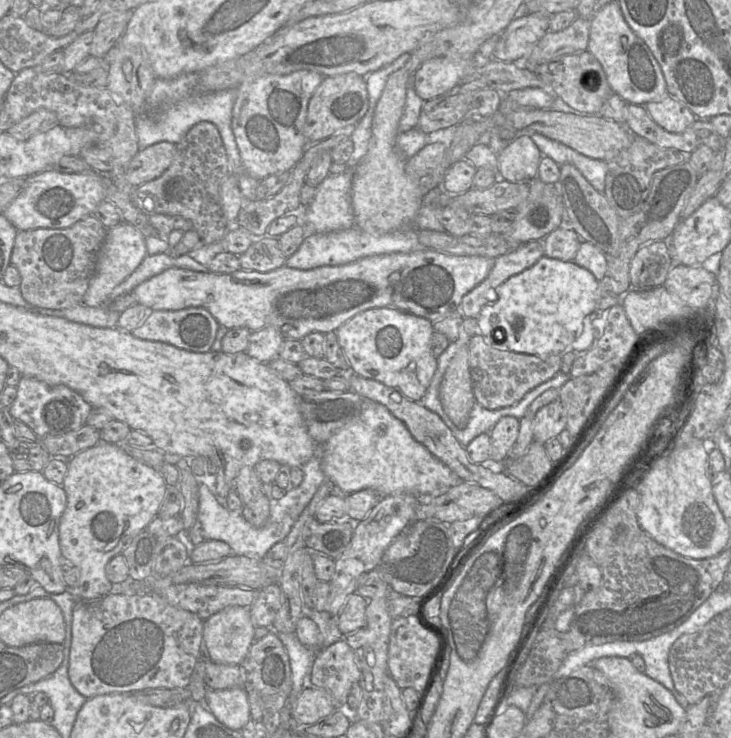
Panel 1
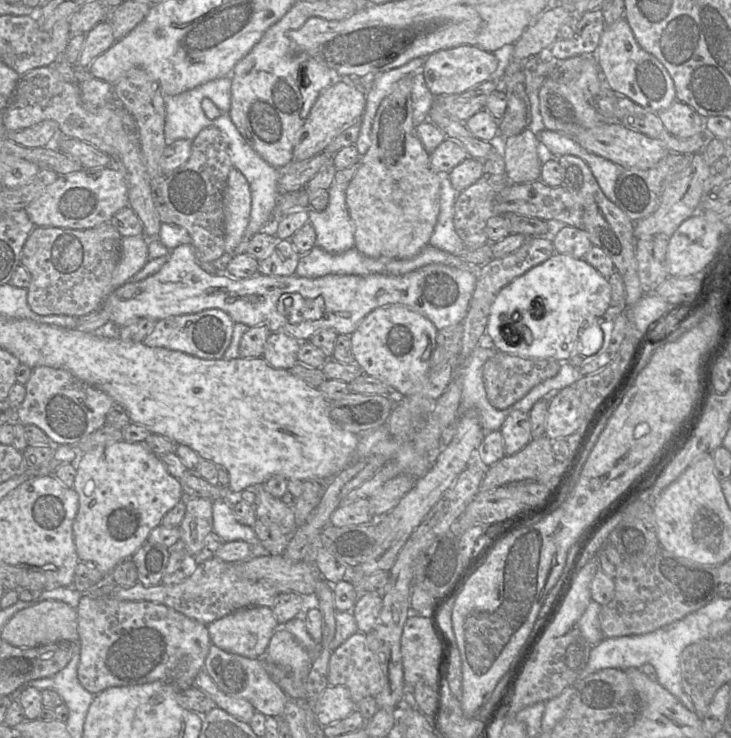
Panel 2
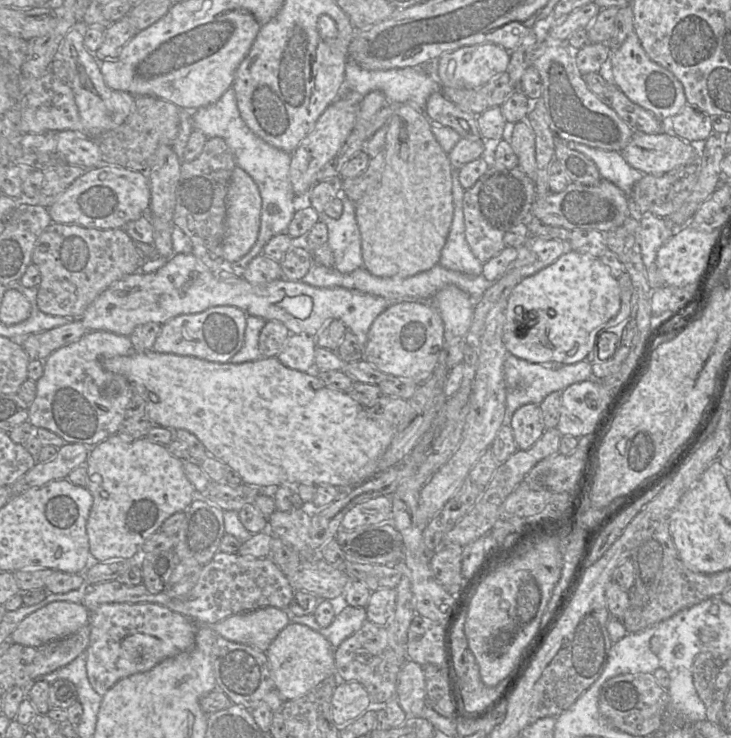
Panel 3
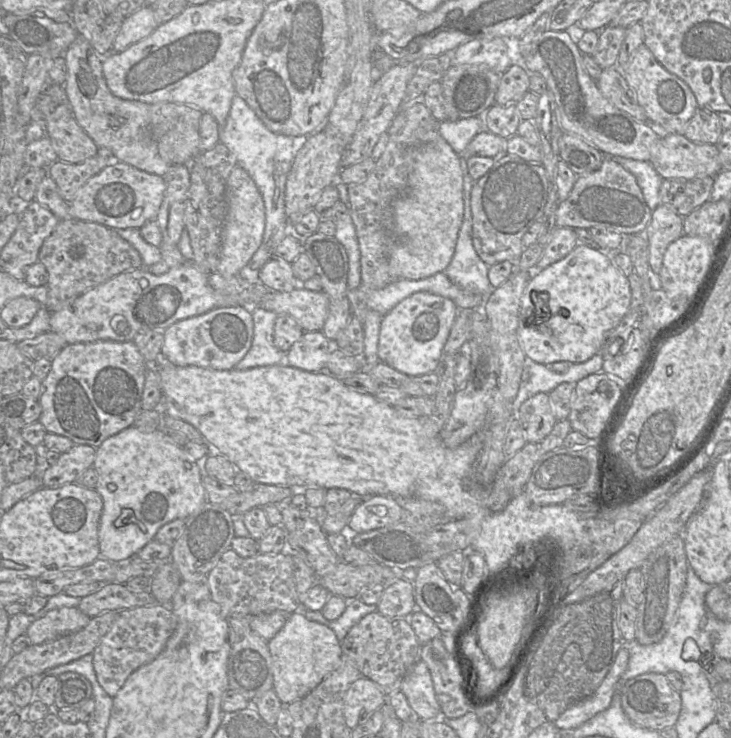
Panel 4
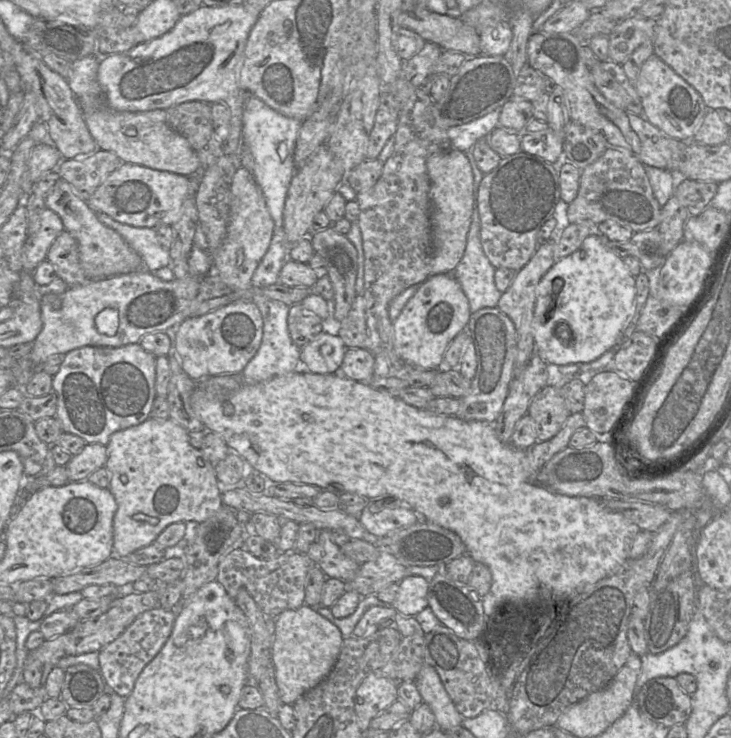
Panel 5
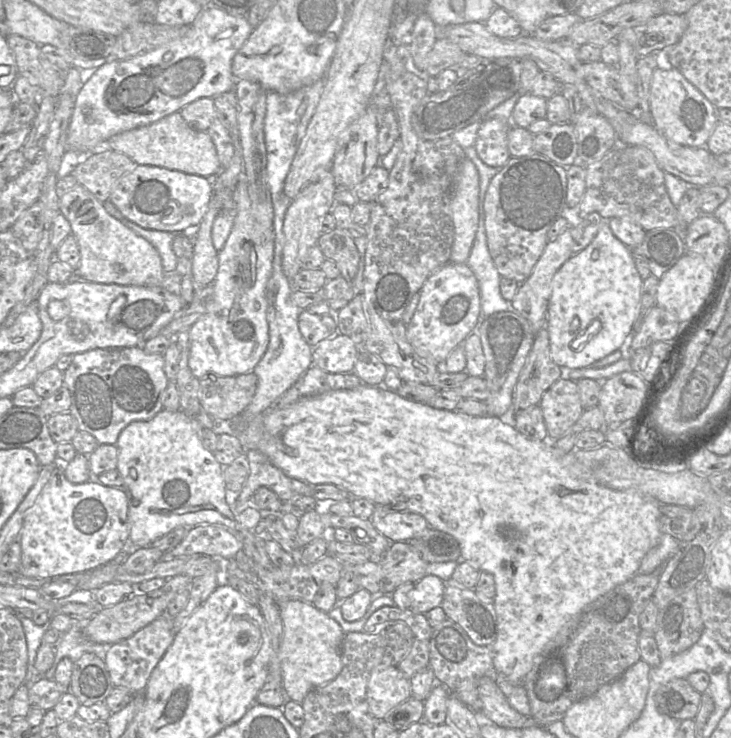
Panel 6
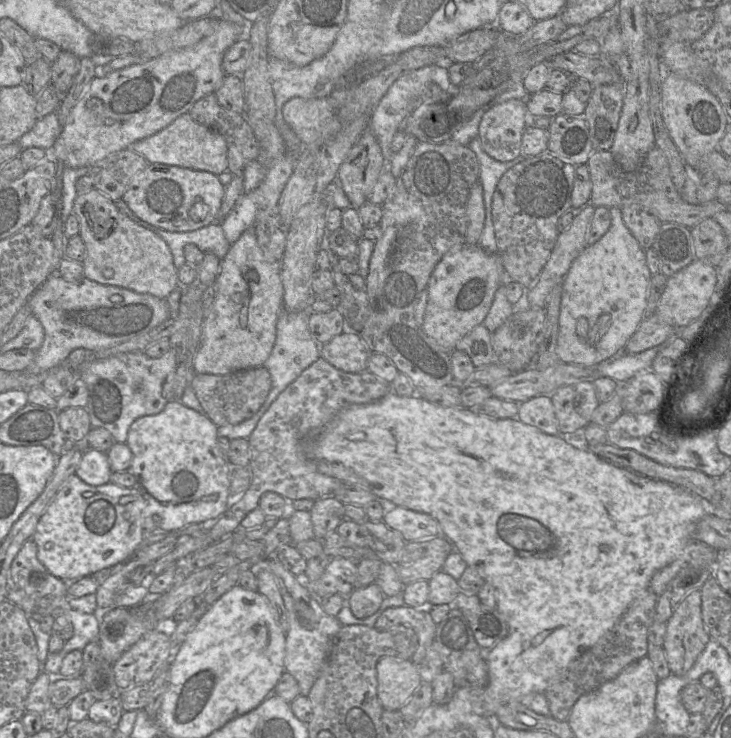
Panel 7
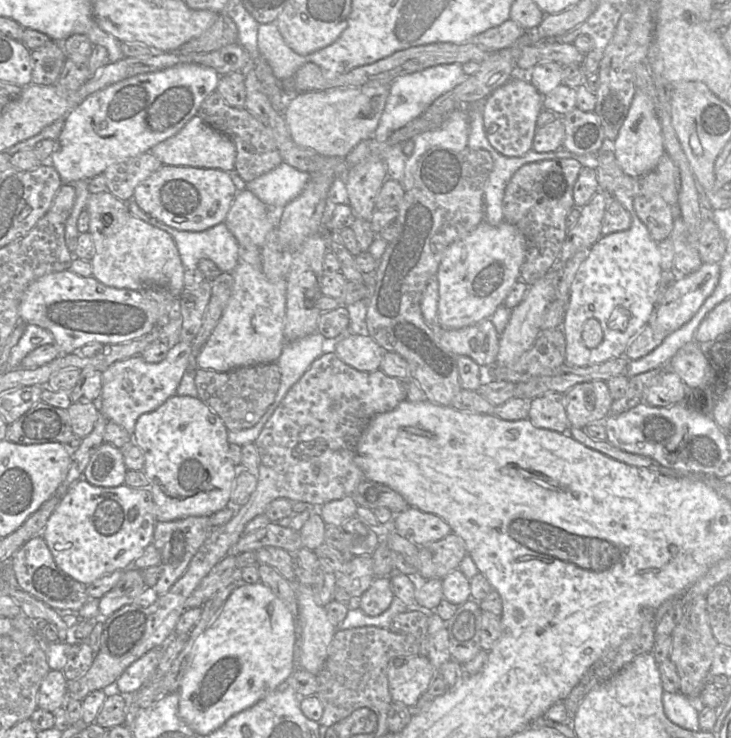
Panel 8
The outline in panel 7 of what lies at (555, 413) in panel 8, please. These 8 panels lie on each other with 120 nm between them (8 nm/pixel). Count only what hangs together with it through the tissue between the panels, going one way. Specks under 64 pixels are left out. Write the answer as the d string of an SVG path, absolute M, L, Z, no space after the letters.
M550 395L533 397L519 404L518 418L542 432L558 436L558 422Z

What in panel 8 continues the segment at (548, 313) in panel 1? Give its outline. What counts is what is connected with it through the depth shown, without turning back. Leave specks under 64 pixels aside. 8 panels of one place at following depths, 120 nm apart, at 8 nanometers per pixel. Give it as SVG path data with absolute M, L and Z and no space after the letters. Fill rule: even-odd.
M622 188L616 189L612 194L630 213L631 226L627 230L601 236L590 247L587 258L580 264L572 281L569 301L561 326L566 340L565 363L571 366L589 366L624 356L631 339L650 320L654 319L656 292L662 273L658 244L650 236L647 227L637 217L633 206L634 198ZM590 318L597 319L603 331L603 339L596 348L587 348L582 339L583 324Z

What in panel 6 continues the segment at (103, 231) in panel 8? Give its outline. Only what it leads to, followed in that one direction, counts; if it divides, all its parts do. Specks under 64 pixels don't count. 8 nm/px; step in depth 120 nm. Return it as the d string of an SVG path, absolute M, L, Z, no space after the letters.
M77 184L59 198L59 208L71 225L80 249L77 276L99 284L162 286L166 276L158 251L144 238L112 217L103 203Z

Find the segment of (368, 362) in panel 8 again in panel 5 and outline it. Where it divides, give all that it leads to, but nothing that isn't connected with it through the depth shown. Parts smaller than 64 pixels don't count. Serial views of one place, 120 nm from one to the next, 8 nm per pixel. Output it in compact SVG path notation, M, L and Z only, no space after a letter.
M323 330L300 348L300 361L312 373L332 374L340 368L347 347L339 336Z

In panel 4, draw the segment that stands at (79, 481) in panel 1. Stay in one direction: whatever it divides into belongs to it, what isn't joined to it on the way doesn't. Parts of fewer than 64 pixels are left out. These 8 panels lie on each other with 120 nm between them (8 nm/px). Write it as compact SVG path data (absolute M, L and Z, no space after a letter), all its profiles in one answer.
M130 426L108 437L96 448L92 467L98 475L95 490L103 500L98 529L101 557L112 562L131 559L154 539L160 527L178 518L186 519L207 501L203 473L196 461L160 429L145 433Z

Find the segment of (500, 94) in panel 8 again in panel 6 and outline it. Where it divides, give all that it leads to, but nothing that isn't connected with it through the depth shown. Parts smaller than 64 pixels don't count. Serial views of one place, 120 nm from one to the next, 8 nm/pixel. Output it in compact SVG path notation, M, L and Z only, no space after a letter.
M501 118L486 120L481 124L474 147L486 165L501 168L511 158L507 137L511 125L511 121Z

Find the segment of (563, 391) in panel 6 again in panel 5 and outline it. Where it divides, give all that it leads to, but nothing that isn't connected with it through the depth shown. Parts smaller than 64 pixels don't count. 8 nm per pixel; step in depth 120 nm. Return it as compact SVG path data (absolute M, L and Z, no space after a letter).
M545 386L532 399L527 413L535 423L538 441L554 437L570 415L560 391L555 386Z

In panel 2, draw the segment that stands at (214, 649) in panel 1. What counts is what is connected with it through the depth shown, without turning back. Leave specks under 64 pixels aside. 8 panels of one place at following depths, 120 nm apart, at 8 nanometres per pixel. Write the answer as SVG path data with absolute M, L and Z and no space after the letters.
M253 606L236 610L207 625L211 644L218 648L247 658L263 658L269 641L275 631L280 628L272 609Z

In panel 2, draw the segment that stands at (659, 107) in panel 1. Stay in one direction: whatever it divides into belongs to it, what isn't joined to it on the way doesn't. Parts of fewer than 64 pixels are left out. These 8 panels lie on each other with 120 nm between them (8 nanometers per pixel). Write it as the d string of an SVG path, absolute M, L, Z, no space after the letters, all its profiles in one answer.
M675 100L673 104L657 112L665 129L677 138L689 138L706 130L707 117L701 116L689 105Z

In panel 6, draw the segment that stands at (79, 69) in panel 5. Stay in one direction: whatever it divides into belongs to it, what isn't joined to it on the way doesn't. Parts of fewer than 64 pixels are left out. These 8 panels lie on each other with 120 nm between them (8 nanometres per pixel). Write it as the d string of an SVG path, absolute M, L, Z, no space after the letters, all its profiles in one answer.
M180 112L169 114L154 123L116 134L104 147L127 155L137 165L158 166L210 179L222 170L210 135L191 127Z

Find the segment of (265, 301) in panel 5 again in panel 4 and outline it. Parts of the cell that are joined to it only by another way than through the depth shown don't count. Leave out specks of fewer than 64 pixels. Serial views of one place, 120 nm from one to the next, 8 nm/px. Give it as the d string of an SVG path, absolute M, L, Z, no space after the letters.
M250 306L254 323L253 340L251 347L244 358L235 366L237 370L247 370L261 366L288 365L285 361L286 353L277 349L273 343L274 324L278 315L260 307Z

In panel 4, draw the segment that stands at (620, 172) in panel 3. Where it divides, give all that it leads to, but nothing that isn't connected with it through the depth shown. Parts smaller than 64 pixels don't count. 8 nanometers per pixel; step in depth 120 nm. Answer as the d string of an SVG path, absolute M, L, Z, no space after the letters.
M619 156L611 157L622 165L623 168L634 175L639 187L642 190L645 201L652 211L661 205L659 190L663 178L658 174L650 162Z

